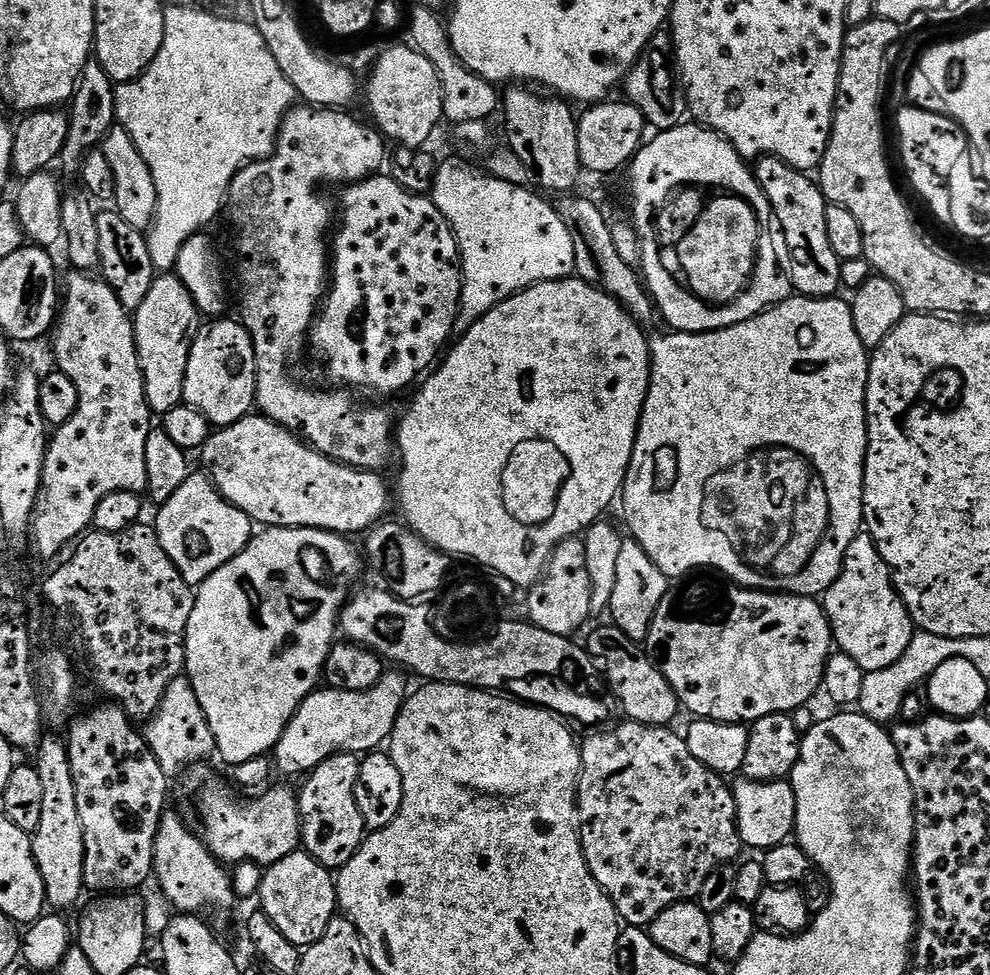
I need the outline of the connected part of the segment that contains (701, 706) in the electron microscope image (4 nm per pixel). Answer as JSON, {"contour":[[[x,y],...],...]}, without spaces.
{"contour":[[[684,584],[671,598],[665,598],[658,606],[654,622],[648,631],[646,641],[646,652],[651,657],[653,663],[665,676],[666,682],[670,684],[677,694],[679,703],[689,708],[696,718],[705,720],[721,720],[731,724],[744,724],[758,718],[766,718],[766,714],[778,714],[779,712],[793,713],[797,708],[803,708],[809,703],[808,699],[820,692],[824,683],[824,668],[830,656],[834,652],[834,641],[832,638],[832,627],[828,624],[828,615],[824,612],[824,605],[819,599],[811,596],[793,596],[782,592],[769,592],[767,590],[757,590],[745,588],[743,586],[732,586],[728,592],[728,597],[724,600],[724,605],[720,608],[720,588],[716,584]]]}

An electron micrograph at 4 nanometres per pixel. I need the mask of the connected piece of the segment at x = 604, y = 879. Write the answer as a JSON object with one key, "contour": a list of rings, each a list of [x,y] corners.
{"contour":[[[625,723],[582,740],[576,814],[580,845],[594,882],[602,886],[627,927],[647,929],[662,910],[695,901],[702,882],[710,878],[714,869],[733,863],[735,856],[742,852],[742,845],[729,781],[702,766],[690,754],[690,746],[686,746],[679,731],[671,732],[673,729],[668,726]]]}

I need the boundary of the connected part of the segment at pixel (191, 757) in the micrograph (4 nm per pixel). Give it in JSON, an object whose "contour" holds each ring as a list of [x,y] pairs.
{"contour":[[[182,674],[170,682],[162,702],[156,713],[142,728],[144,741],[150,746],[154,758],[158,758],[158,766],[169,778],[176,778],[179,772],[187,770],[191,764],[204,760],[216,752],[214,734],[210,734],[210,722],[206,722],[206,714],[202,714],[202,706],[198,706],[198,694],[194,694],[194,686]]]}

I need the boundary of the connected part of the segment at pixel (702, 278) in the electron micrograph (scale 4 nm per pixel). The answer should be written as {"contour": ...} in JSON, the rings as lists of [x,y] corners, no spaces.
{"contour":[[[720,194],[705,205],[696,224],[686,233],[684,239],[676,245],[674,255],[680,266],[681,275],[686,276],[685,281],[689,291],[695,293],[701,300],[708,303],[727,304],[741,294],[747,287],[751,274],[756,265],[756,256],[759,252],[762,227],[760,228],[760,216],[740,196]]]}

